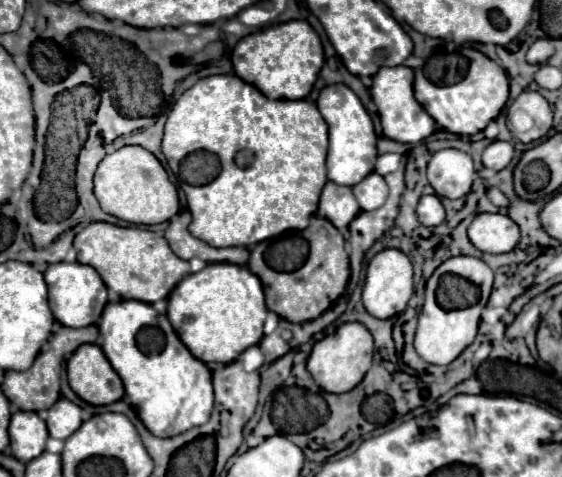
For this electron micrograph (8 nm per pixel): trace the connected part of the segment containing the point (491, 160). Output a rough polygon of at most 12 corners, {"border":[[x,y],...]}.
{"border":[[496,140],[484,150],[482,164],[502,170],[514,156],[510,142]]}

